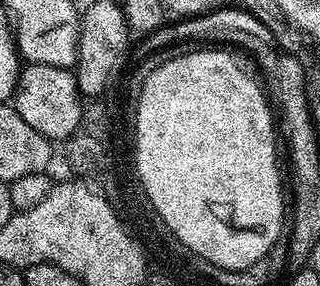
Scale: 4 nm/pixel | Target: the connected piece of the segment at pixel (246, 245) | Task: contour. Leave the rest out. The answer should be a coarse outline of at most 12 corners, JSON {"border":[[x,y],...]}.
{"border":[[229,54],[139,86],[149,206],[245,270],[283,228],[275,115]]}

